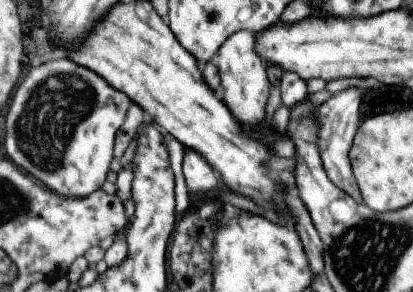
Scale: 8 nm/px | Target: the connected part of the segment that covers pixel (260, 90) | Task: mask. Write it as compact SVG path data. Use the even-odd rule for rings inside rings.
M247 30L232 34L218 52L218 67L222 78L220 97L245 128L253 127L265 120L265 108L269 102L271 82L267 76L267 66L256 51L256 36Z

